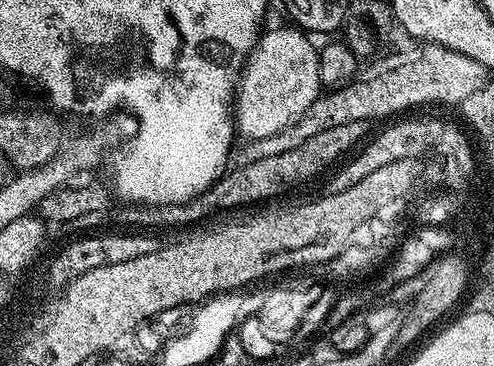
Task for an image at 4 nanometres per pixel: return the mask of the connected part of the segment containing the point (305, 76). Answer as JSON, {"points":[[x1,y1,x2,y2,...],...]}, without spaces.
{"points":[[279,26,260,35,240,71,233,110,238,133,246,139,264,139,295,122,320,97,319,54,298,27]]}

